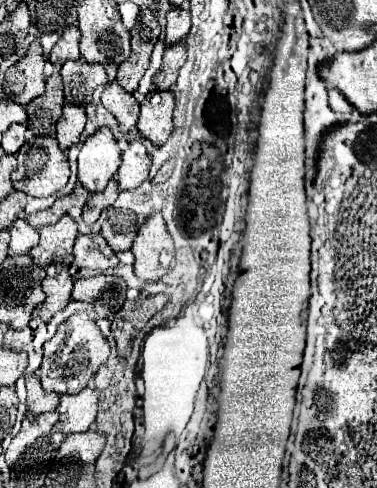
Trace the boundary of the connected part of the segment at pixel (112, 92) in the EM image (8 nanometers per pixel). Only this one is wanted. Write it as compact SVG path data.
M112 82L104 88L102 104L118 120L122 134L128 134L136 126L140 106L138 106L136 98L130 92L116 86L116 82Z

